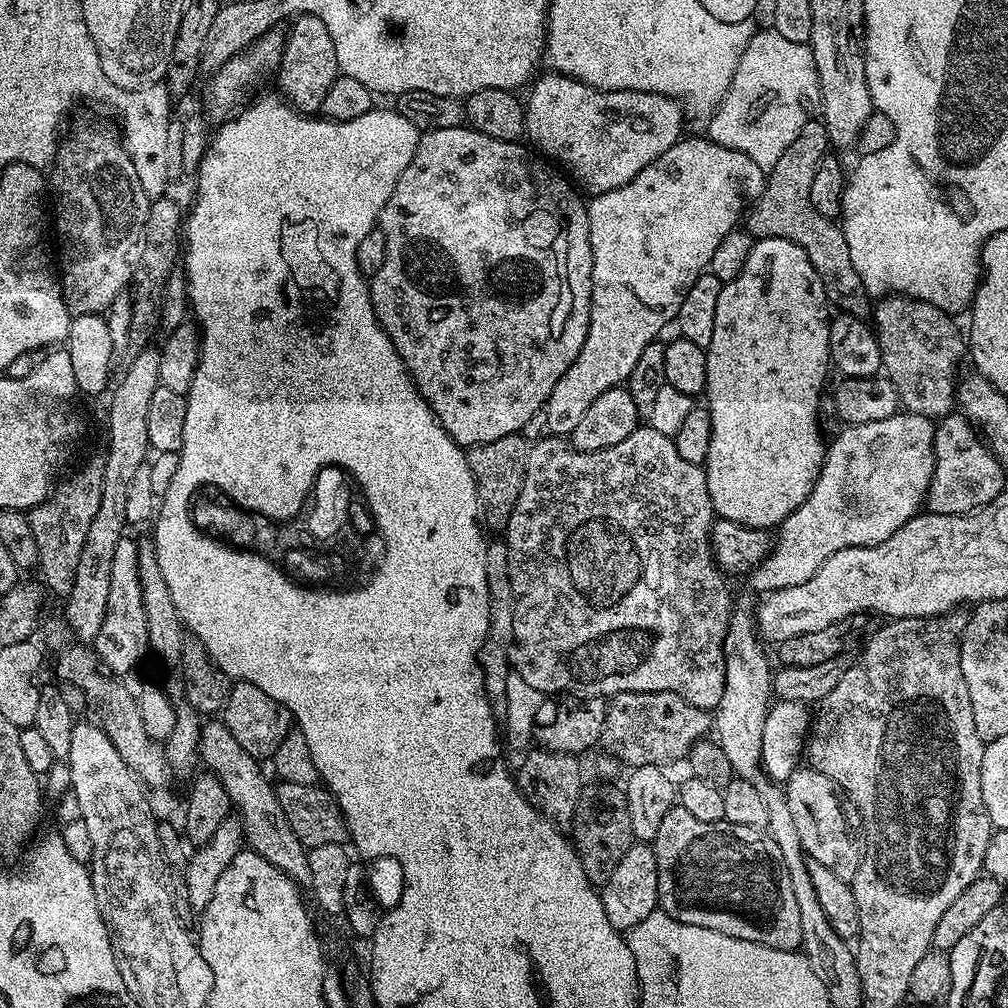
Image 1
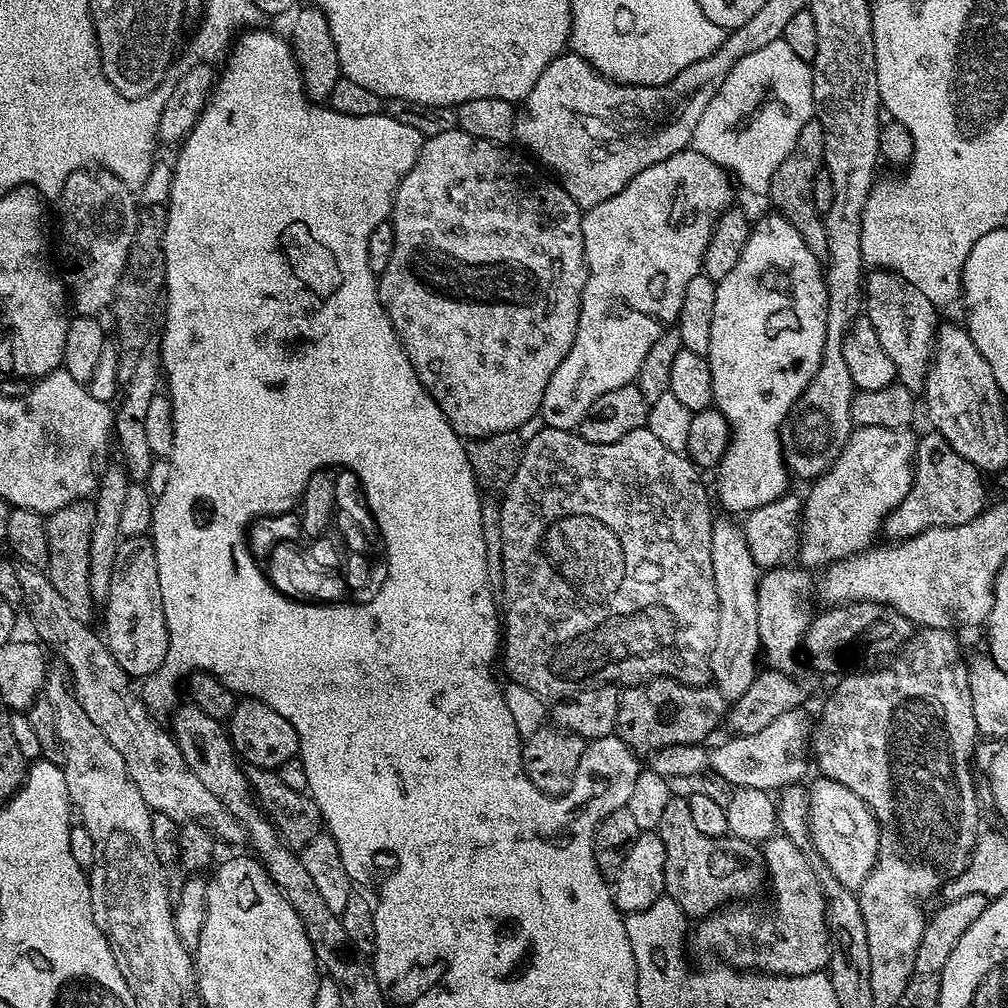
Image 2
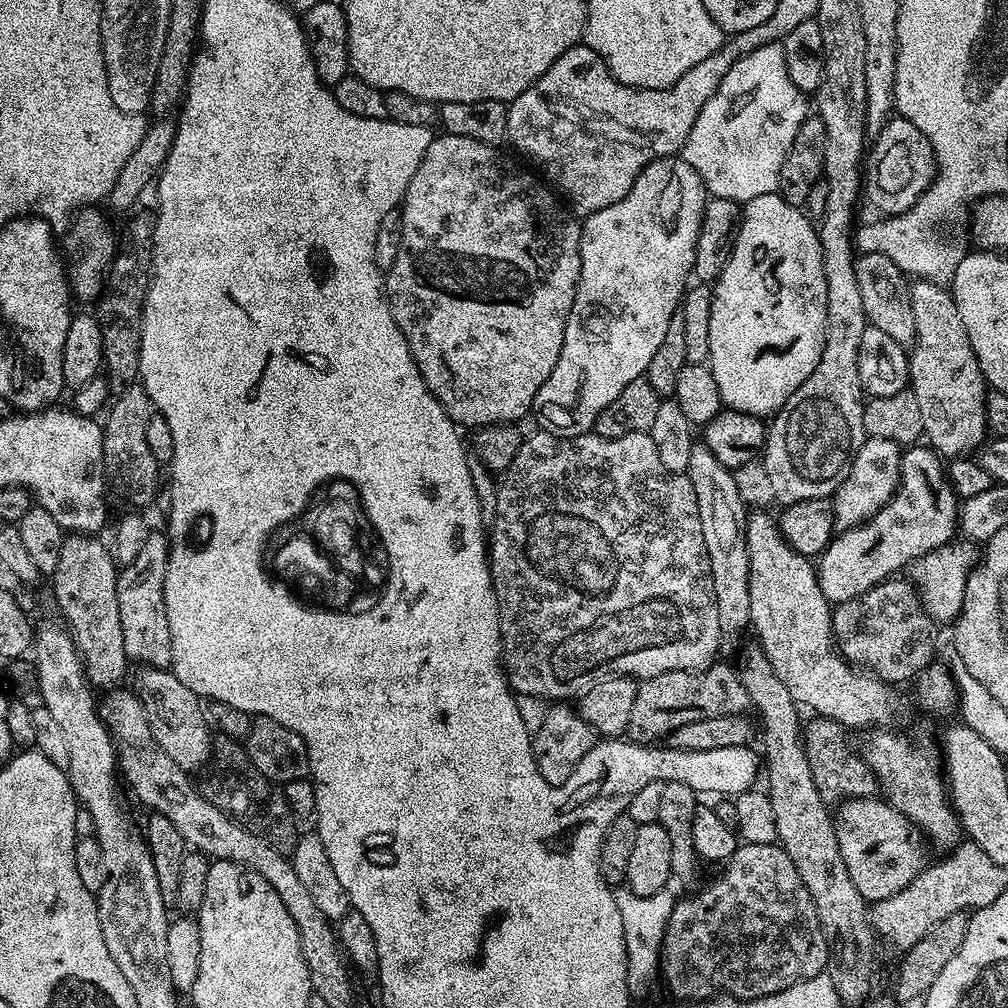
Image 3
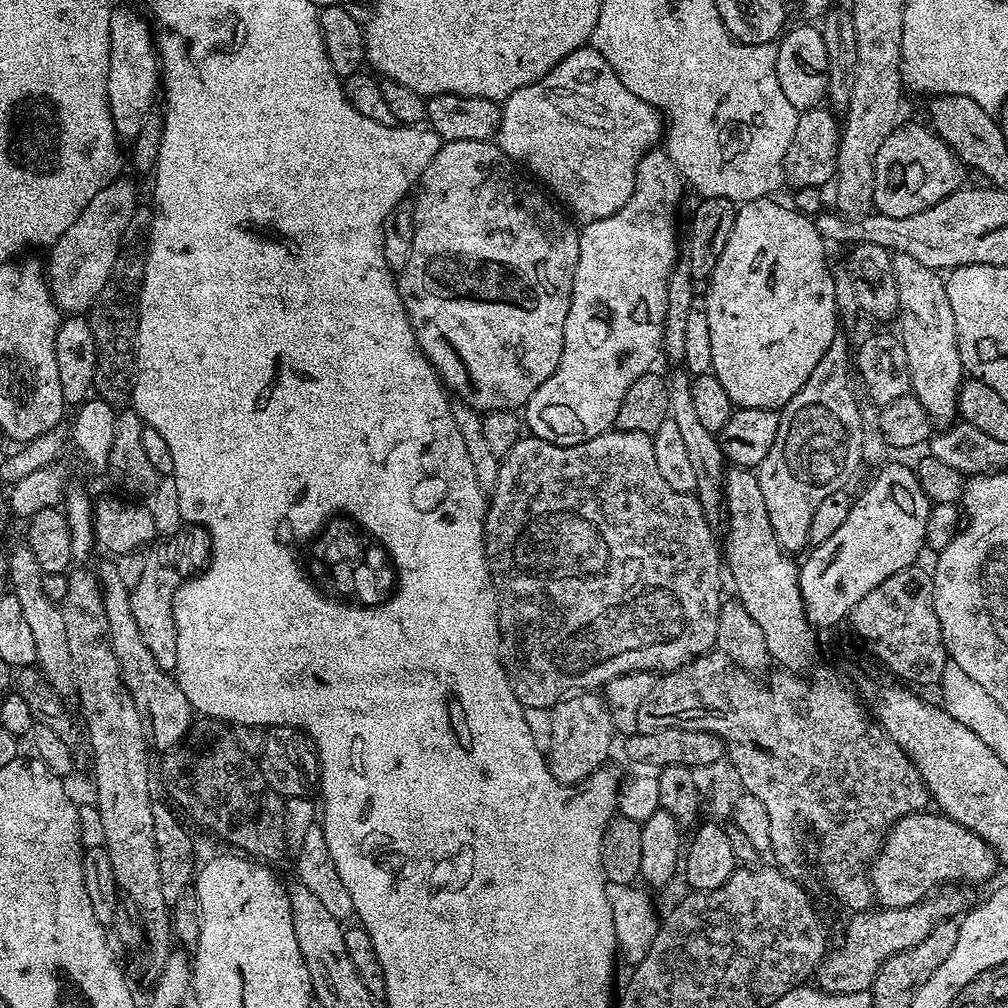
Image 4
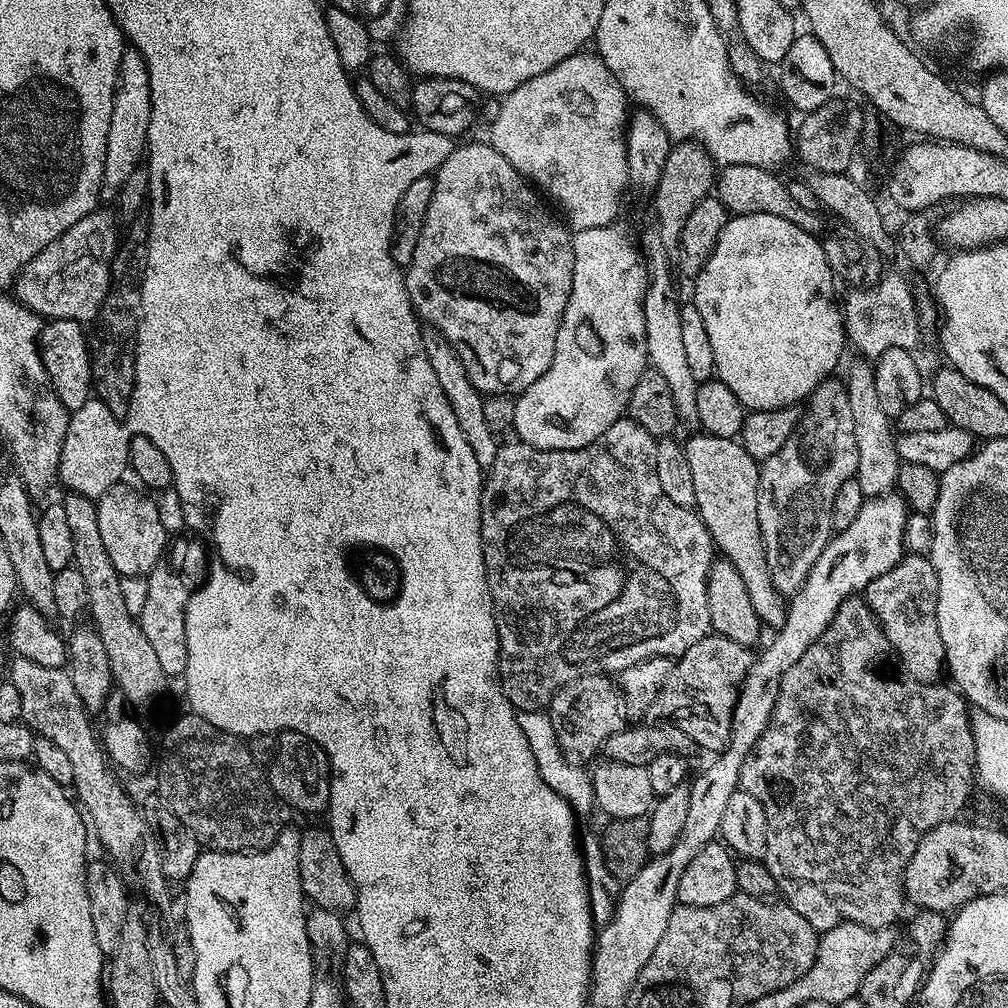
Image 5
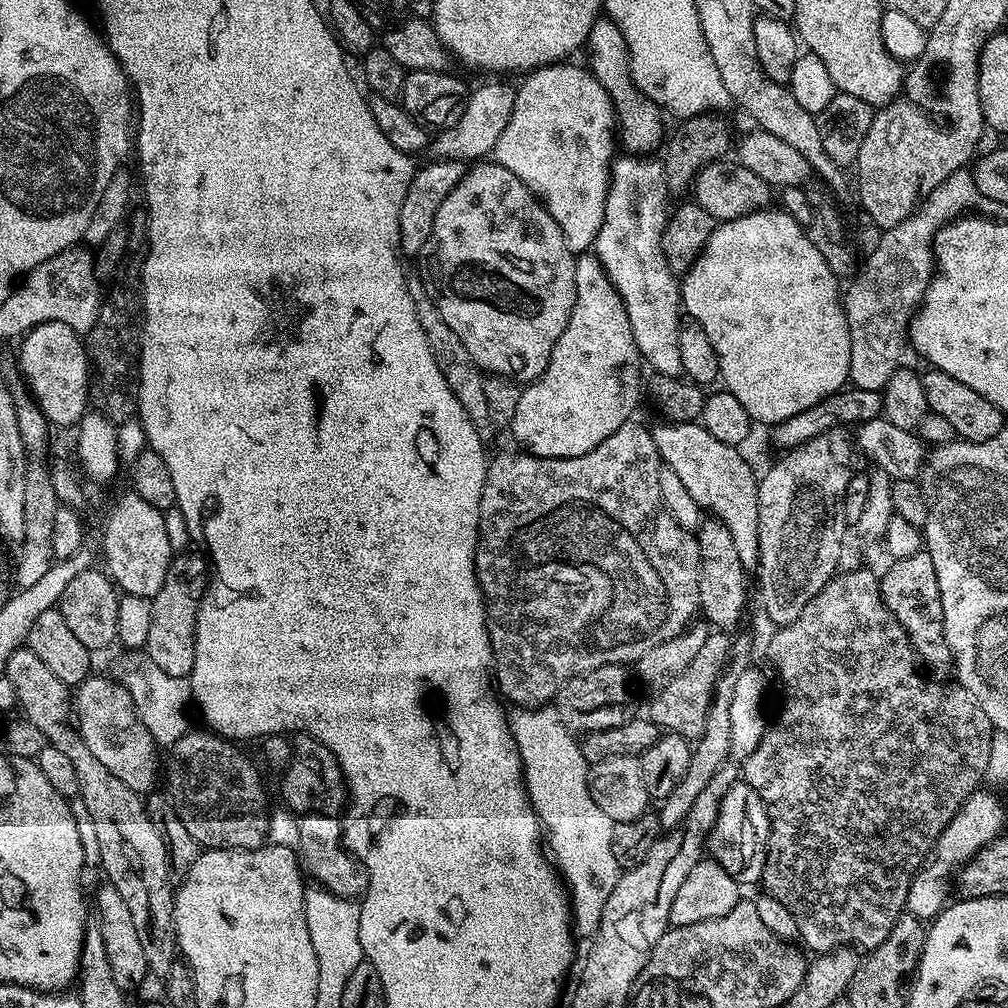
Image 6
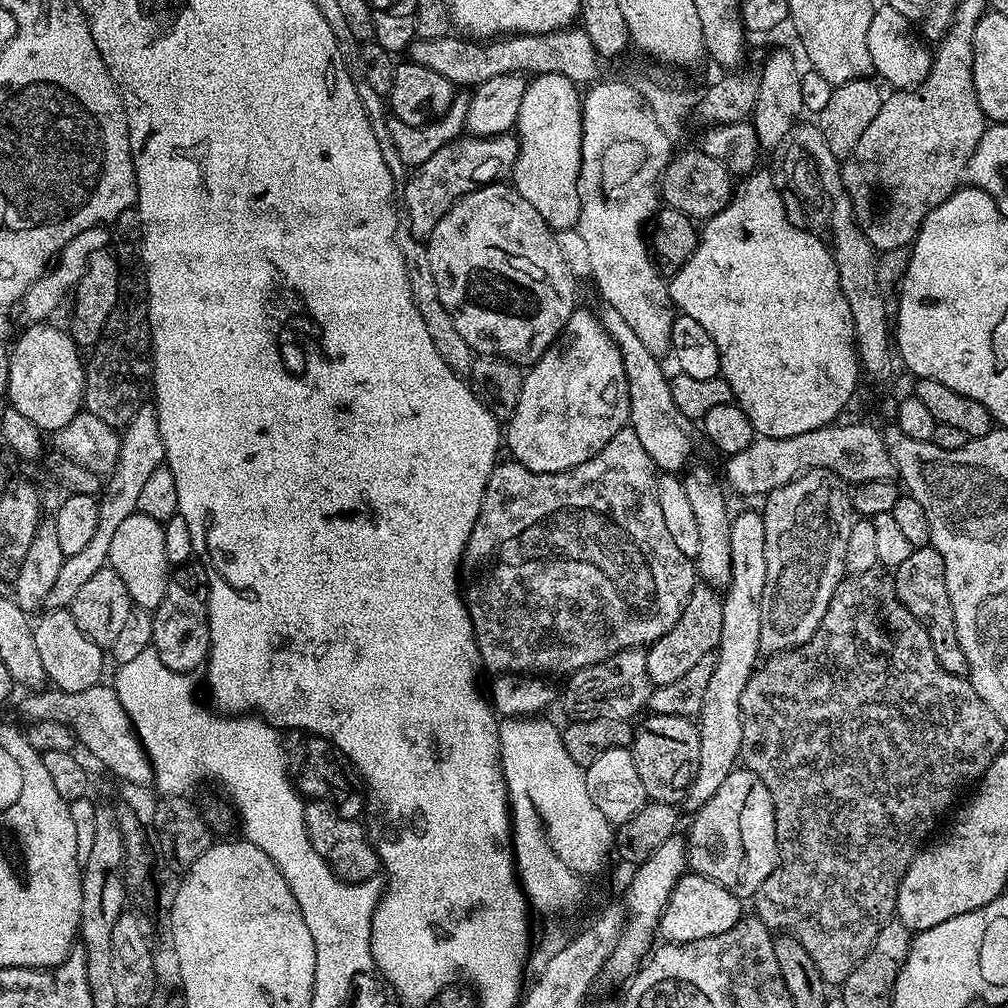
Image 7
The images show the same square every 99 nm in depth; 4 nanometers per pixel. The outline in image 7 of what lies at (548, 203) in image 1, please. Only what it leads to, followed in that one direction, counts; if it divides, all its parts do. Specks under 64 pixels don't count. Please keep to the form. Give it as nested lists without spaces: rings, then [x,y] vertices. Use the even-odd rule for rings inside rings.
[[[493,182],[474,189],[458,202],[454,202],[454,206],[450,206],[450,210],[446,210],[442,222],[438,222],[438,226],[434,226],[434,230],[426,238],[426,243],[430,254],[430,270],[434,273],[434,283],[438,285],[438,298],[442,298],[442,306],[446,306],[450,318],[454,318],[454,326],[458,326],[458,334],[462,334],[462,338],[466,338],[473,353],[500,356],[503,360],[511,360],[513,364],[531,366],[538,358],[542,358],[546,349],[564,331],[566,322],[570,322],[573,312],[578,307],[576,276],[572,273],[572,268],[568,265],[568,260],[564,257],[556,236],[557,233],[545,222],[542,214],[538,214],[538,210],[534,210],[534,206],[530,206],[530,202],[526,202],[526,198],[522,198],[522,194],[518,194],[516,187],[508,182]]]

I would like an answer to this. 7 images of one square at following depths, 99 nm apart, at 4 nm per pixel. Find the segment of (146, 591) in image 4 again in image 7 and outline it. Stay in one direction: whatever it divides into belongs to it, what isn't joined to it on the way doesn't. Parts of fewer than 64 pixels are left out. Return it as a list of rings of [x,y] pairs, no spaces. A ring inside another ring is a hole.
[[[192,572],[173,575],[162,602],[152,612],[152,643],[158,658],[175,672],[189,673],[205,663],[211,644],[208,625],[208,585],[203,579],[196,580]]]

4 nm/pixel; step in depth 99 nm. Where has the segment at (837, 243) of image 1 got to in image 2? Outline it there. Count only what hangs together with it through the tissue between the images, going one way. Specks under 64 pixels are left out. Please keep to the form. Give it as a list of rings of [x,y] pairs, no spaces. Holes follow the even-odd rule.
[[[815,118],[805,120],[802,134],[798,134],[798,142],[794,146],[794,150],[786,158],[786,162],[782,162],[782,166],[778,166],[778,170],[774,170],[772,185],[768,187],[766,193],[767,199],[772,199],[772,204],[776,207],[773,209],[779,215],[786,217],[790,226],[794,226],[794,230],[798,230],[798,234],[802,234],[806,246],[810,246],[810,250],[821,258],[827,257],[828,247],[826,246],[824,217],[814,206],[814,178],[822,171],[823,163],[822,126]]]

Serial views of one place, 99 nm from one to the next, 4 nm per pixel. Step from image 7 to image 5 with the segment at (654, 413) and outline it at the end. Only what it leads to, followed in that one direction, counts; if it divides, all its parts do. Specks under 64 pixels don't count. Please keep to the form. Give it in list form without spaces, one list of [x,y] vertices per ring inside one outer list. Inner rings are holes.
[[[707,434],[692,436],[683,441],[682,447],[686,454],[686,462],[690,466],[690,475],[694,482],[695,511],[699,512],[702,522],[712,535],[712,543],[718,549],[719,555],[729,560],[742,574],[742,582],[750,593],[750,602],[758,614],[761,625],[779,630],[784,625],[786,611],[785,597],[772,585],[772,575],[768,572],[768,563],[764,553],[764,535],[758,526],[758,486],[760,485],[760,464],[741,446],[739,439],[718,438]]]

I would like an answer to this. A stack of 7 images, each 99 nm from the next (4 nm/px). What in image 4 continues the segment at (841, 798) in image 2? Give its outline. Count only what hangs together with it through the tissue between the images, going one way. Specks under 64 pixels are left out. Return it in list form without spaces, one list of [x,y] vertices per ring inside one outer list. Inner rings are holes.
[[[925,810],[903,816],[889,830],[880,845],[879,855],[870,866],[870,875],[875,899],[883,907],[909,908],[920,900],[927,900],[945,886],[954,886],[959,882],[977,886],[990,879],[996,868],[995,850],[974,834],[974,830],[966,830],[966,826],[954,822],[949,816]]]

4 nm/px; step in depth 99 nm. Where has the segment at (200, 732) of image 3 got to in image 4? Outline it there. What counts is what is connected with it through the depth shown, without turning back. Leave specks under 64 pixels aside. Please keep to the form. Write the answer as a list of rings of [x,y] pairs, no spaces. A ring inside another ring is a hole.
[[[111,559],[104,560],[100,565],[95,565],[94,571],[96,579],[100,582],[102,606],[106,606],[106,624],[110,644],[114,650],[114,656],[118,658],[118,666],[122,670],[122,682],[138,710],[138,718],[141,719],[144,727],[144,735],[153,749],[174,748],[192,727],[194,710],[186,694],[182,694],[175,675],[160,668],[158,662],[154,662],[154,654],[150,654],[146,642],[142,642],[138,622],[134,622],[134,614],[130,610],[132,594],[130,589],[122,583],[122,578],[118,578],[116,563]]]

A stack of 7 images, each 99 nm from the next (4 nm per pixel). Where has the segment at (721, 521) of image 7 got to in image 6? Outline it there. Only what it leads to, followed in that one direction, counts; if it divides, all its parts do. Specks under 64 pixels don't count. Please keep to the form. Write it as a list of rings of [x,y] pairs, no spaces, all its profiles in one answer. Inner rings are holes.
[[[705,519],[695,537],[700,559],[698,598],[703,619],[716,630],[736,628],[744,616],[744,607],[748,604],[748,580],[744,577],[747,575],[746,569],[742,566],[742,558],[738,558],[730,532],[718,519]]]

